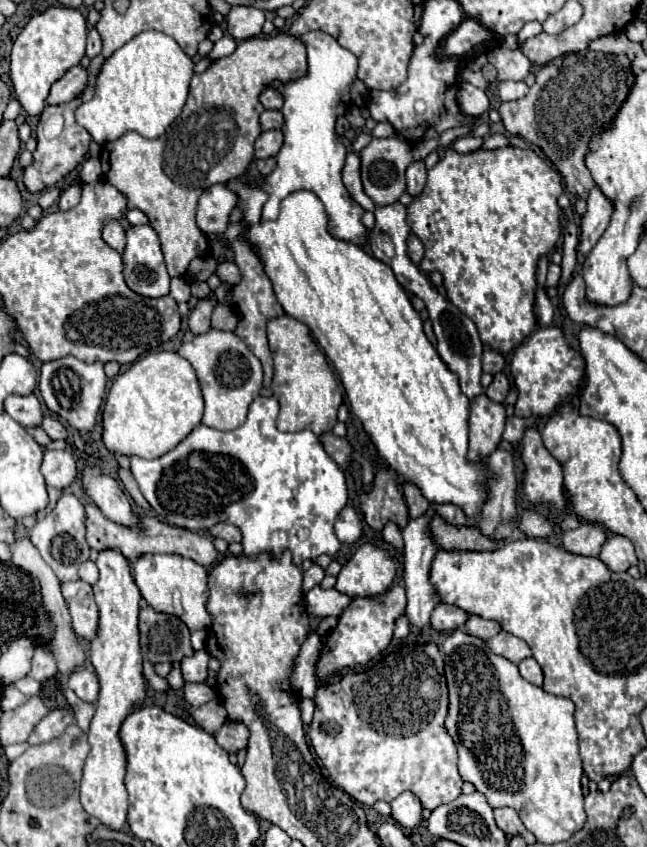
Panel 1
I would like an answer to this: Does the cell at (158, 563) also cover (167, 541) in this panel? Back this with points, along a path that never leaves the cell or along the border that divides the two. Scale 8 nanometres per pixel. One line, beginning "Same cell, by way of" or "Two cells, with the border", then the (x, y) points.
Two cells, with the border (132, 562), (142, 554), (179, 554), (184, 558), (194, 560), (194, 562), (208, 570)

